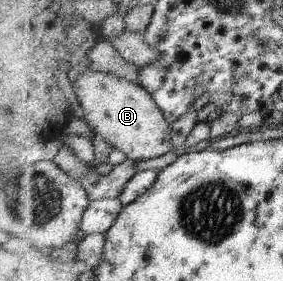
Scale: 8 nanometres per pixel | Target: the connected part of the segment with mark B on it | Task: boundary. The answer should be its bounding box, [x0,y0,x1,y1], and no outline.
[81,72,174,162]

